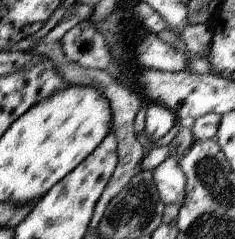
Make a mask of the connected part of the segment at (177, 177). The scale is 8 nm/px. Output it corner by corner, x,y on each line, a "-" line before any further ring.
166,158
152,170
154,183
165,205
182,205
186,197
186,176
180,169
178,159

